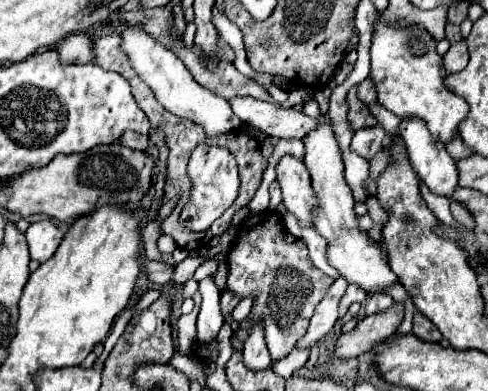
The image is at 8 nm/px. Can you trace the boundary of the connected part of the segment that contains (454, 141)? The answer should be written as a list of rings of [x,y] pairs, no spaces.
[[[458,133],[446,143],[446,151],[448,151],[454,159],[462,159],[462,157],[466,157],[466,155],[472,155],[472,151],[470,151],[468,147],[464,147],[464,143],[462,143],[462,139],[460,139]]]

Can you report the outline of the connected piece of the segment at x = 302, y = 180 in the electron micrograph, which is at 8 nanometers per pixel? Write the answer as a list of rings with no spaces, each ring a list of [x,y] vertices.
[[[286,155],[280,159],[276,175],[288,213],[298,219],[300,227],[314,227],[314,207],[318,207],[318,199],[314,195],[306,165],[296,157]]]

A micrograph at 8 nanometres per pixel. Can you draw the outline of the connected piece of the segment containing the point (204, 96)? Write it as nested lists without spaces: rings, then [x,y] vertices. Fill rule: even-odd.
[[[142,25],[124,27],[120,37],[122,37],[122,51],[128,57],[132,69],[154,91],[158,103],[166,111],[174,113],[176,117],[200,123],[208,135],[220,135],[220,133],[242,127],[242,121],[234,115],[234,111],[230,109],[230,103],[226,99],[214,95],[212,91],[204,89],[202,85],[198,85],[194,81],[194,77],[190,75],[190,71],[186,69],[186,65],[176,57],[176,53],[172,53],[160,41],[150,37]]]

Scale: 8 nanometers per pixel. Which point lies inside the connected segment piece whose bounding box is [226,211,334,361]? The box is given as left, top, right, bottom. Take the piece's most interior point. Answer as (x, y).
(279, 276)

